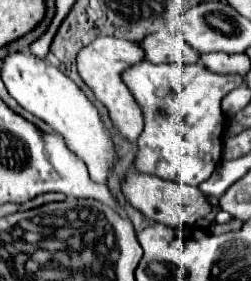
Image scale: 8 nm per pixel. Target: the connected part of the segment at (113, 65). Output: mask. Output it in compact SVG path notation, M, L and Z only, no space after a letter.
M99 37L93 43L85 45L79 53L77 53L77 71L79 77L83 79L83 83L93 91L95 99L99 103L103 103L103 107L109 113L109 119L113 121L113 127L117 129L117 133L135 143L143 131L143 115L141 109L137 107L133 95L129 95L129 89L123 85L121 81L121 71L127 69L131 63L139 63L143 61L143 51L137 43L125 41L125 39L117 39L117 37Z

